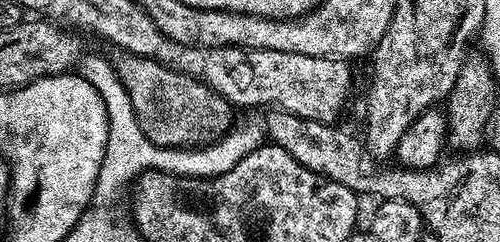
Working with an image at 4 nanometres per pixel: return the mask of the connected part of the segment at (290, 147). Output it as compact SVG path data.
M278 108L268 109L266 114L266 137L274 145L285 148L285 152L289 152L289 156L293 156L293 160L297 160L297 164L301 164L337 184L345 184L355 191L356 195L376 194L376 199L379 200L396 197L396 167L391 164L376 165L370 157L365 156L365 146L360 139L358 142L353 135L346 134L343 130L338 130L338 125L309 120L308 118L297 116L293 112L285 112Z

